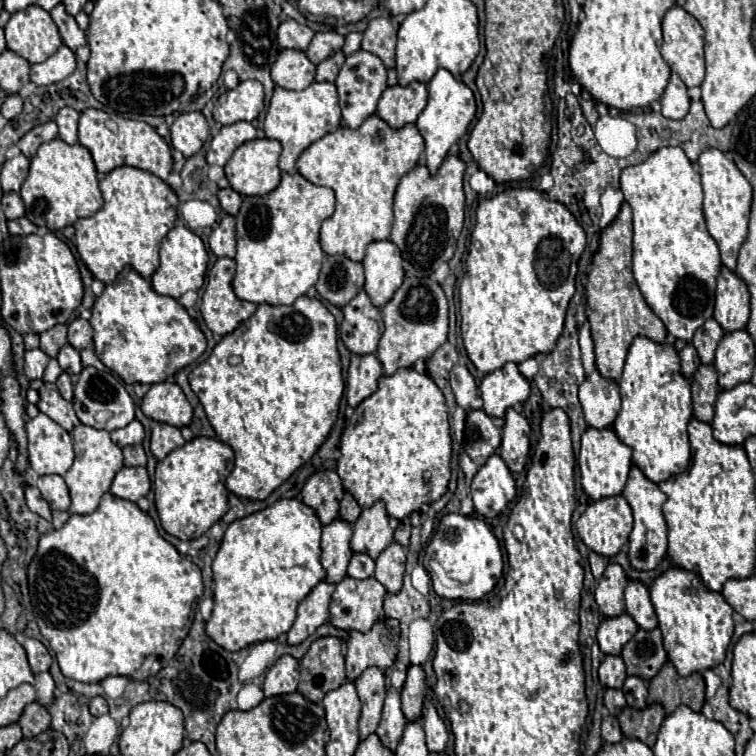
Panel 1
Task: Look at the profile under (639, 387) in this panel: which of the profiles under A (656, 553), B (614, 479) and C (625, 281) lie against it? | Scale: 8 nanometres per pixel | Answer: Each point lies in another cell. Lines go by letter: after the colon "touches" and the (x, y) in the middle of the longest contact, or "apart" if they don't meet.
A: touches (644, 475)
B: touches (624, 444)
C: touches (630, 346)

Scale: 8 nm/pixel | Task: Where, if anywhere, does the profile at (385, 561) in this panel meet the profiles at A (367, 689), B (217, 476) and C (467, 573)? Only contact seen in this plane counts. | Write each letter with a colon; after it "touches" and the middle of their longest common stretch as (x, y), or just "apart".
A: apart
B: apart
C: apart

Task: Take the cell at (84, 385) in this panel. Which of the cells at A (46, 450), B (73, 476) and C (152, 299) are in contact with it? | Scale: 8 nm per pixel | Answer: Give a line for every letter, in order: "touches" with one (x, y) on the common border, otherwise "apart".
A: apart
B: touches (96, 428)
C: touches (117, 376)

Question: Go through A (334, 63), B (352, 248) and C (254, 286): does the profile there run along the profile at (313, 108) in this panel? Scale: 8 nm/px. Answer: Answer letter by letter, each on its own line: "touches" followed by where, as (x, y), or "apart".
A: touches (324, 81)
B: touches (312, 143)
C: touches (290, 173)

